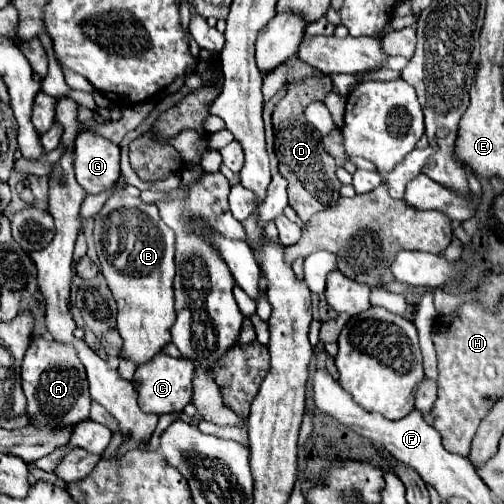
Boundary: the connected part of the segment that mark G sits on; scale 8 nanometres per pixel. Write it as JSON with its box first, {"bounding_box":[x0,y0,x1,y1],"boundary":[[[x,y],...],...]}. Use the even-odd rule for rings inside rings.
{"bounding_box":[75,131,119,193],"boundary":[[[81,131],[75,139],[75,177],[87,193],[101,193],[119,179],[119,147],[91,131]]]}

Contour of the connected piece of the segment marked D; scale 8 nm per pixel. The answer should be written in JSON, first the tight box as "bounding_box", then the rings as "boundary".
{"bounding_box":[273,75,339,223],"boundary":[[[313,75],[297,83],[287,85],[287,95],[277,103],[273,111],[273,129],[275,129],[275,153],[279,157],[279,171],[289,181],[289,205],[301,215],[301,221],[307,223],[311,215],[317,213],[317,207],[327,207],[331,203],[331,183],[339,183],[335,177],[337,163],[323,149],[319,131],[315,131],[305,121],[305,107],[315,99],[325,99],[333,83],[329,75]]]}

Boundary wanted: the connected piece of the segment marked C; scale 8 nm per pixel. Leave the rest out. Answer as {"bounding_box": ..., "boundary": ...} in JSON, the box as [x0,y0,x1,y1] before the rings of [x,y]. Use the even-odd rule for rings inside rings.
{"bounding_box":[133,353,195,415],"boundary":[[[157,353],[149,363],[143,363],[137,367],[133,383],[139,393],[139,405],[147,413],[163,415],[173,411],[183,411],[187,403],[191,403],[193,397],[193,377],[195,367],[193,363],[187,363],[187,359],[173,359],[165,353]]]}

